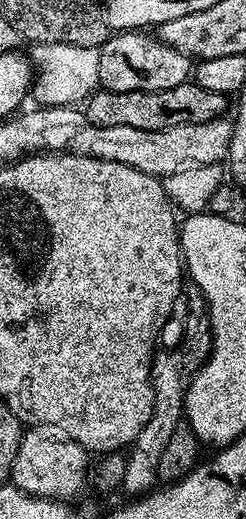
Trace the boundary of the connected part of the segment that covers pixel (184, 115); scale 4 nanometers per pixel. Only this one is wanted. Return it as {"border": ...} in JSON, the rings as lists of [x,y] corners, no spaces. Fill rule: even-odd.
{"border":[[[195,83],[170,87],[166,91],[100,89],[87,98],[86,112],[90,123],[98,123],[102,127],[142,127],[142,131],[162,131],[166,127],[206,123],[215,117],[223,117],[228,101],[229,98],[225,94],[206,91]]]}

